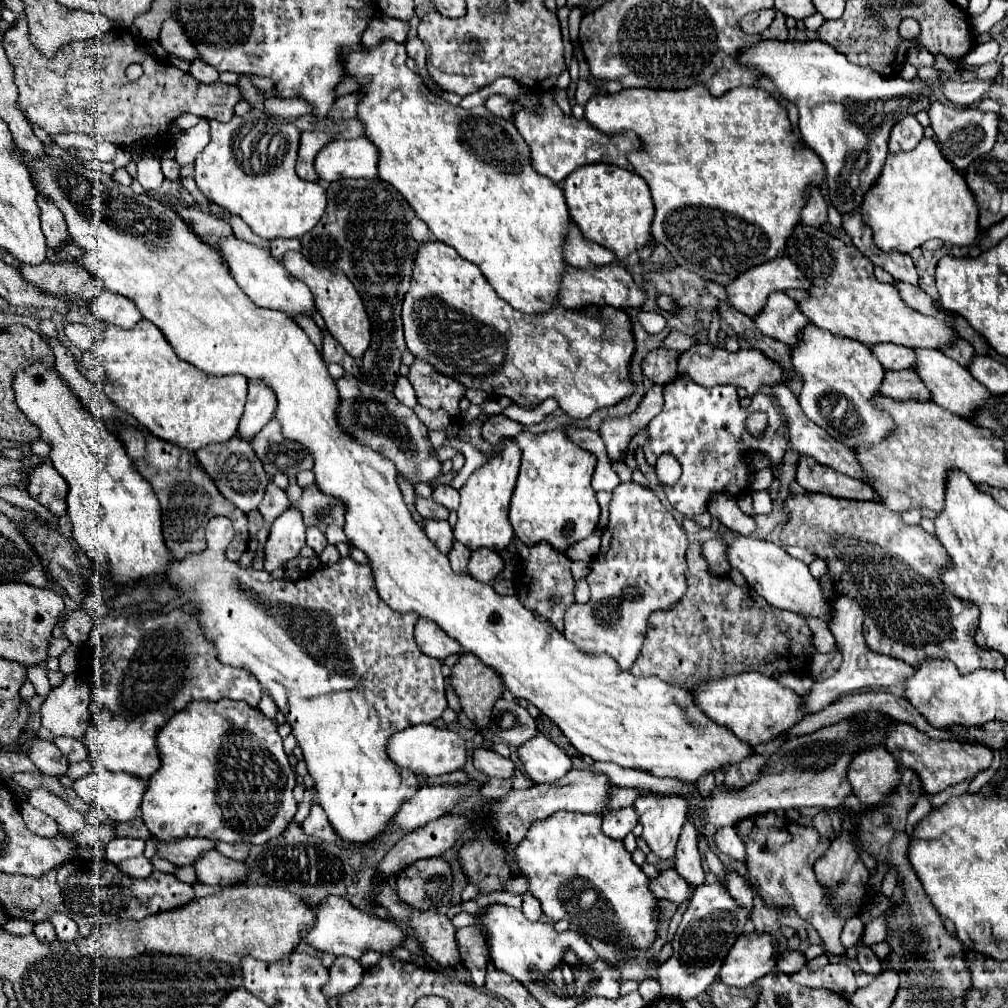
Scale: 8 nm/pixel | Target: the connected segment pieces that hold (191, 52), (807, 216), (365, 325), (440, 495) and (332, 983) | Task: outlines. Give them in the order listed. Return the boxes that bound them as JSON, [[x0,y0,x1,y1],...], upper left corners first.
[[159,16,197,60],[801,188,827,226],[283,252,371,358],[433,484,459,510],[323,956,365,998]]

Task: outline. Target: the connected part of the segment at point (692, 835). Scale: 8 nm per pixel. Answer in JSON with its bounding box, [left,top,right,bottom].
[675,824,705,886]

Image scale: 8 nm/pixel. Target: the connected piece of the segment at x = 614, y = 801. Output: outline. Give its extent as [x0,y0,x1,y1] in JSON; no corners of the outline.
[609,788,649,808]

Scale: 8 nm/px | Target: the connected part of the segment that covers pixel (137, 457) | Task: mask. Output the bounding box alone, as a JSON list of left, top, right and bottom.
[115,422,247,560]

